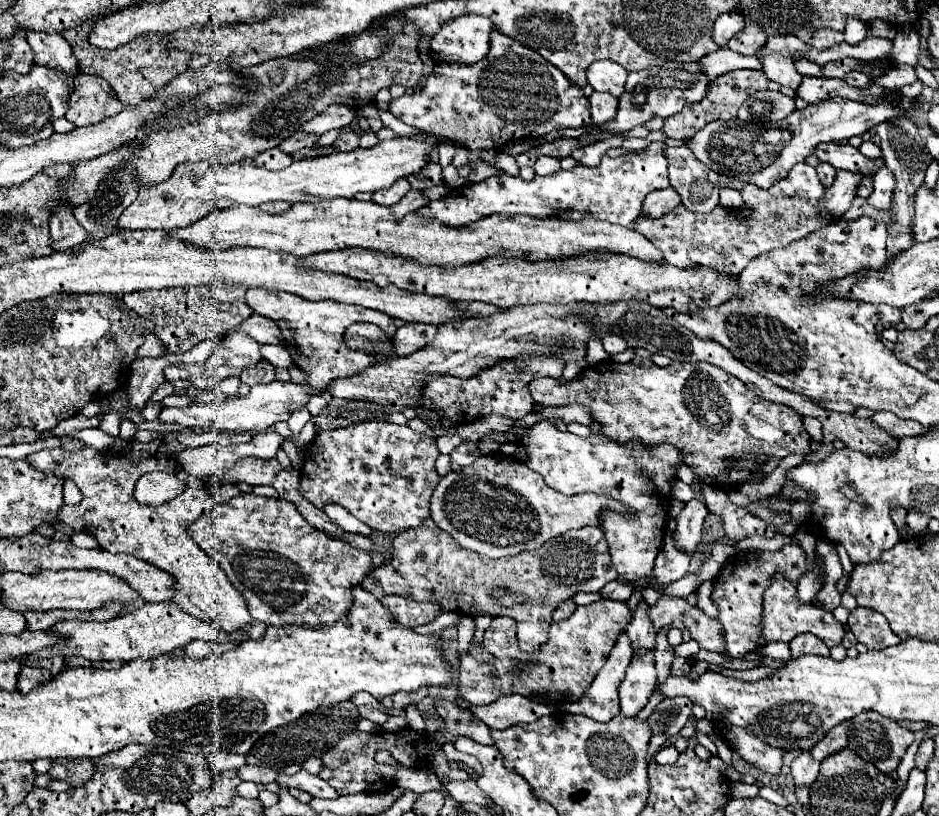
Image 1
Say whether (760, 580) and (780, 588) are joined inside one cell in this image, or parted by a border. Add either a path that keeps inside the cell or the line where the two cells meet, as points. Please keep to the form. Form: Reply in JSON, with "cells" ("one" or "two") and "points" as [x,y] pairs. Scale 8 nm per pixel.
{"cells":"two","points":[[766,642],[760,638],[759,633],[764,594],[768,591],[773,579],[777,575],[783,575],[785,579],[796,584]]}

